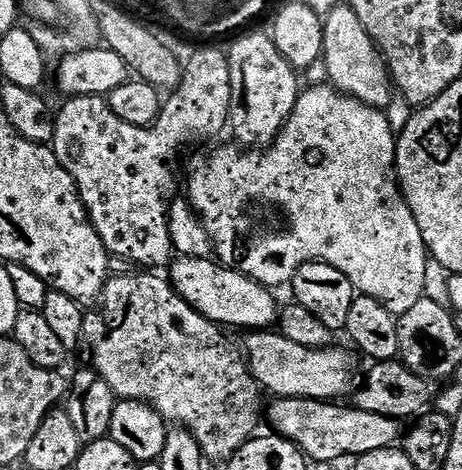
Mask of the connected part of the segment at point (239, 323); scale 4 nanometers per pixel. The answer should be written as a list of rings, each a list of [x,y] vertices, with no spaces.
[[[176,258],[170,265],[171,272],[170,283],[177,294],[211,324],[225,329],[268,330],[277,323],[278,307],[276,308],[276,300],[272,297],[275,296],[273,289],[254,282],[232,268],[225,268],[215,259]]]

